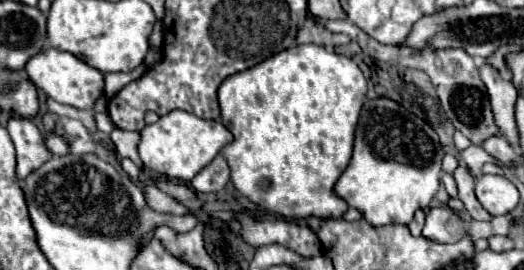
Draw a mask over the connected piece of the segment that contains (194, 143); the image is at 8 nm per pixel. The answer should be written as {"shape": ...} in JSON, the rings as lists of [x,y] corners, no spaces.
{"shape":[[[173,110],[161,116],[155,124],[147,124],[139,134],[139,156],[145,168],[181,182],[189,182],[219,154],[225,144],[233,140],[233,134],[221,122],[203,120],[183,110]]]}

